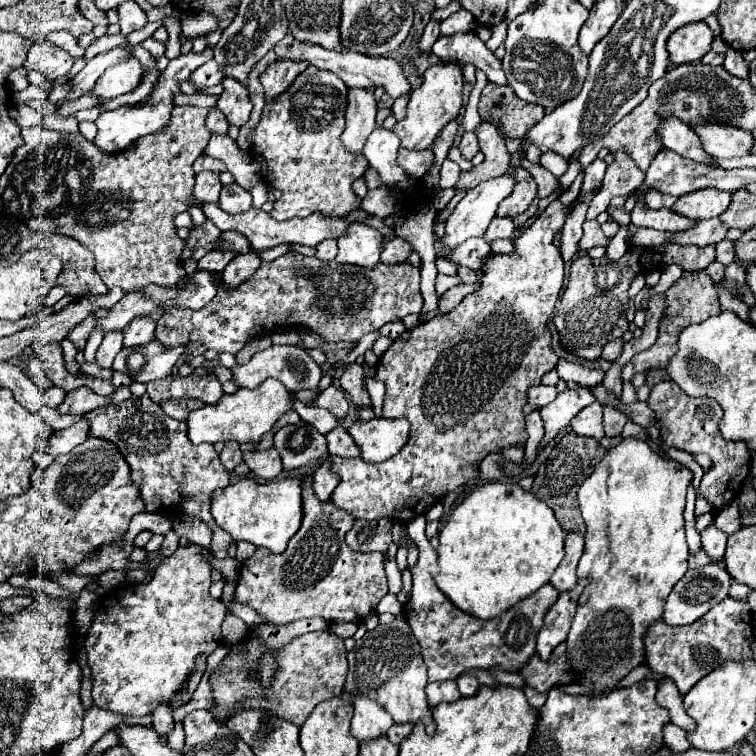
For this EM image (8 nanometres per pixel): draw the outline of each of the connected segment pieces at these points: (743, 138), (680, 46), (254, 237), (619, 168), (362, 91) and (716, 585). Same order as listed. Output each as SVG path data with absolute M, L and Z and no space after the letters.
M698 122L694 132L698 134L704 152L716 158L746 156L754 142L754 136L748 130L718 122Z
M690 22L678 30L674 30L666 42L666 50L670 54L672 64L692 64L698 62L714 40L714 32L706 22Z
M202 204L202 212L206 214L206 218L210 218L222 232L224 230L236 230L240 234L244 234L248 238L248 242L252 244L252 248L264 250L264 248L274 248L278 244L304 244L304 246L318 246L322 240L326 238L336 238L342 230L346 230L346 226L350 224L344 218L322 218L322 214L312 214L310 218L292 218L292 220L284 220L284 222L276 222L274 218L270 218L270 214L266 214L260 208L250 208L246 212L240 214L228 214L224 212L218 204Z
M618 150L612 154L614 160L606 168L606 178L602 190L592 198L586 218L596 218L600 212L604 212L614 196L628 196L632 194L644 178L644 172L636 166L636 162L624 152Z
M348 88L348 106L346 106L346 130L342 134L342 144L346 150L360 154L362 146L376 128L378 102L374 94L366 88Z
M718 562L710 564L710 566L704 566L702 570L688 570L684 574L684 578L680 582L676 582L676 586L670 592L670 596L666 598L662 620L666 624L670 624L670 626L692 624L698 618L702 618L712 606L722 602L728 596L728 588L730 588L730 574Z

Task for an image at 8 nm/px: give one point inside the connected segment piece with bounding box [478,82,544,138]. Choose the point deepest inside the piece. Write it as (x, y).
(516, 117)

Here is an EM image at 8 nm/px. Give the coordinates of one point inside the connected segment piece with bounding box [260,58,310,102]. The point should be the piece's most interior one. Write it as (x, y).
(279, 75)

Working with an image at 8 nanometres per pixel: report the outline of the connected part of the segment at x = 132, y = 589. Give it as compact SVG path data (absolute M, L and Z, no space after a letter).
M188 544L184 548L178 548L172 556L164 558L162 564L158 566L154 578L150 582L142 582L142 584L126 584L126 586L120 586L120 588L114 588L110 590L110 594L106 594L102 598L102 604L100 608L96 610L94 614L94 622L90 626L90 632L86 636L86 652L88 652L88 666L92 668L92 698L96 706L104 708L104 710L110 710L110 712L116 712L116 714L128 714L128 716L146 716L148 712L154 710L154 706L158 706L158 702L164 702L164 700L172 700L172 696L182 688L182 684L188 680L192 668L194 668L194 660L198 654L212 654L216 646L220 646L222 642L222 632L220 632L220 626L222 626L222 620L224 620L224 604L222 600L216 600L210 596L210 574L212 574L212 564L202 556L202 546L198 544Z

